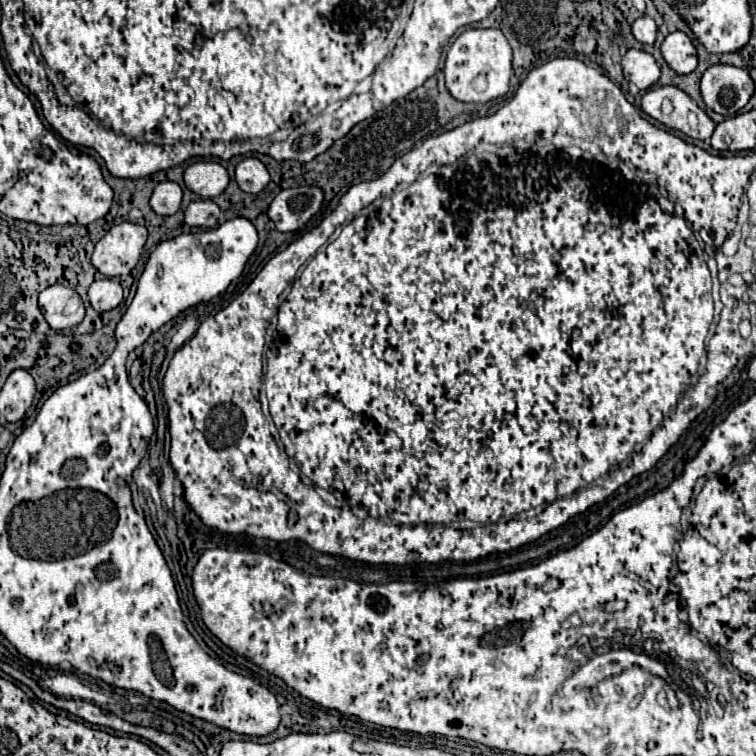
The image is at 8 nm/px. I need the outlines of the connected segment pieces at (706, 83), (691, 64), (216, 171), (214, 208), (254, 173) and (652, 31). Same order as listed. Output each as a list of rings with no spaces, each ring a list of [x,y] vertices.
[[[712,65],[700,79],[700,95],[708,109],[734,117],[754,93],[754,81],[744,69],[732,65]]]
[[[674,31],[674,33],[666,35],[666,39],[660,45],[660,53],[662,53],[664,61],[670,65],[670,69],[674,69],[678,75],[688,75],[698,65],[696,49],[694,49],[690,37],[682,31]]]
[[[196,161],[184,171],[184,185],[200,197],[220,195],[228,181],[228,171],[214,161]]]
[[[212,199],[192,201],[186,207],[186,225],[190,227],[212,229],[218,225],[218,219],[220,219],[220,209]]]
[[[246,157],[236,165],[236,183],[242,191],[256,195],[268,185],[268,181],[270,181],[270,175],[258,159]]]
[[[642,15],[640,19],[636,19],[632,23],[632,35],[636,37],[636,41],[644,43],[644,45],[652,45],[656,39],[656,23],[652,17]]]

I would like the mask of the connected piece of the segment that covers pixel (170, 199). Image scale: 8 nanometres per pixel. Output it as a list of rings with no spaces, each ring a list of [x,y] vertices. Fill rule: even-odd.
[[[174,181],[158,183],[150,197],[150,207],[158,215],[174,215],[180,209],[180,203],[182,203],[182,189]]]

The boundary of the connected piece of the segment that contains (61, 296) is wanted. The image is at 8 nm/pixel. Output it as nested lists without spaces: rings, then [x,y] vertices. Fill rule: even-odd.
[[[52,285],[38,297],[40,311],[52,329],[74,327],[84,319],[84,303],[80,295],[64,285]]]

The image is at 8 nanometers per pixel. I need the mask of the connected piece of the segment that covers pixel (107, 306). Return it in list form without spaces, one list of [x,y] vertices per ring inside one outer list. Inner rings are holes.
[[[118,279],[94,281],[88,287],[88,299],[96,311],[110,311],[122,301],[122,285],[118,283]]]

